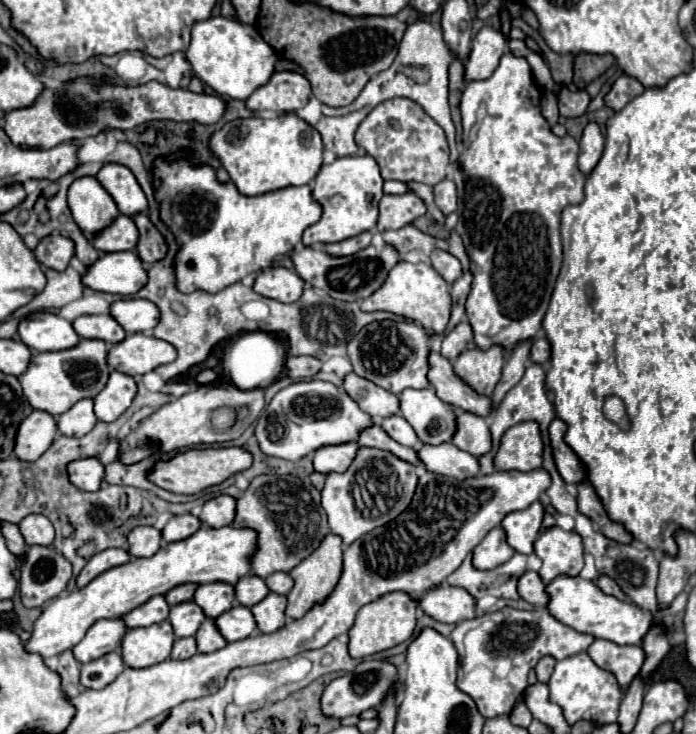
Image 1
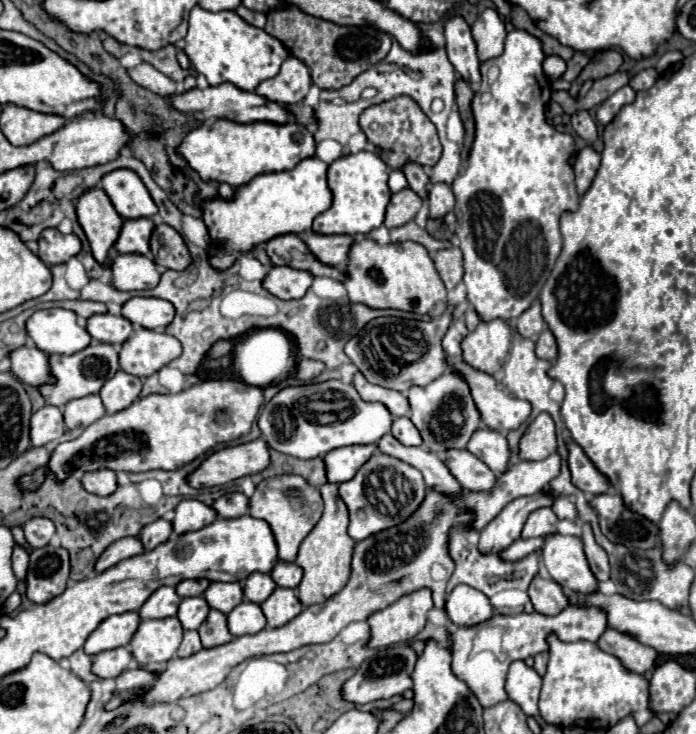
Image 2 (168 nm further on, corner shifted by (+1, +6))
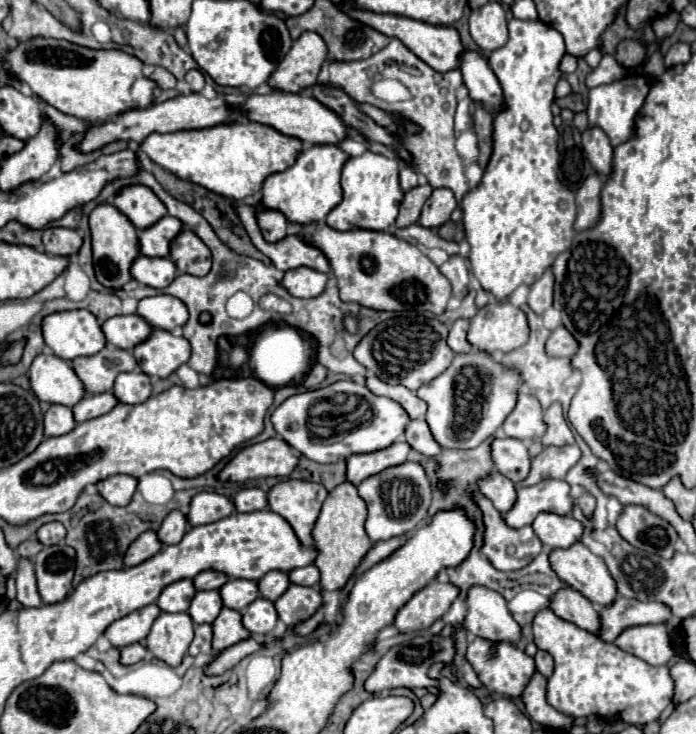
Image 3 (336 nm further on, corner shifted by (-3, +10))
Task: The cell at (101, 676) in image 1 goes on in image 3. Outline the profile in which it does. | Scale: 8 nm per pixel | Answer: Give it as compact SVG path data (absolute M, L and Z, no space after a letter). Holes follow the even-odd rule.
M140 642L128 644L128 646L120 648L120 662L126 664L126 666L128 666L128 664L136 664L136 662L144 660L146 654L148 654L148 650L146 650L144 644L140 644Z

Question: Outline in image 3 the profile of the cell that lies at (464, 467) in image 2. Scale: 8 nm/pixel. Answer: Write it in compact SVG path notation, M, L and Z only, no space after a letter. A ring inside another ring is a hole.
M492 472L488 478L480 478L478 488L486 498L492 500L492 504L498 508L498 512L510 510L516 500L514 484L500 472Z

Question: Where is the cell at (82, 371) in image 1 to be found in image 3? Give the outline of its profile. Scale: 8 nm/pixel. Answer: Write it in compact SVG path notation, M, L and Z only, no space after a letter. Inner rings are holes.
M104 346L96 356L78 356L76 360L70 362L70 366L76 372L76 376L82 380L86 394L100 394L100 392L112 390L114 378L120 372L136 370L136 360L134 360L130 350L122 350L122 348L114 348L114 346Z

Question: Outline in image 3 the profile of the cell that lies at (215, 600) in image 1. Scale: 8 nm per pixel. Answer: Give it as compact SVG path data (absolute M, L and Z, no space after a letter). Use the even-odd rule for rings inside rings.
M230 578L222 588L220 588L220 596L224 606L232 608L232 610L244 610L250 602L254 602L260 594L258 594L258 586L252 580L234 580Z

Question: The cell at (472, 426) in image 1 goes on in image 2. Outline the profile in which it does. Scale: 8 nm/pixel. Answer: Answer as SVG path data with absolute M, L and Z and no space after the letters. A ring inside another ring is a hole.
M480 428L468 442L468 450L480 458L490 470L502 474L510 468L510 446L502 432L492 432L488 428Z

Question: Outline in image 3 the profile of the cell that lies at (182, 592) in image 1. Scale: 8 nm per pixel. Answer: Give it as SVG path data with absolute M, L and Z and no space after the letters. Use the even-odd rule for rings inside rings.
M214 570L200 572L198 576L192 578L196 590L218 590L226 580L228 580L226 574L222 574L222 572L214 572Z

